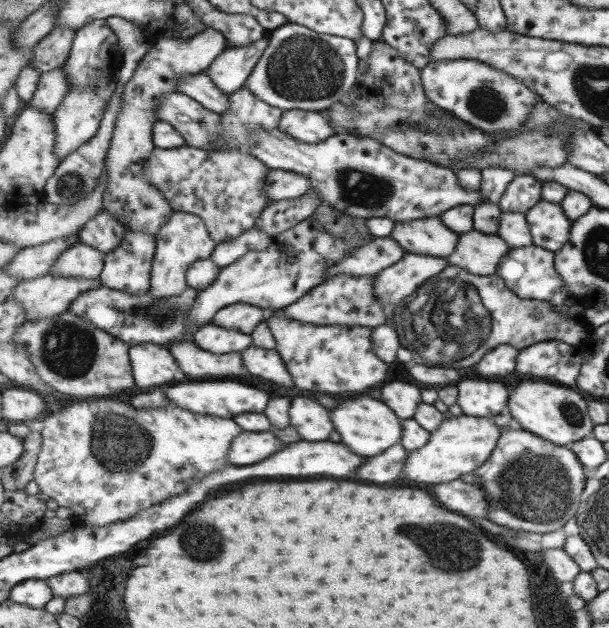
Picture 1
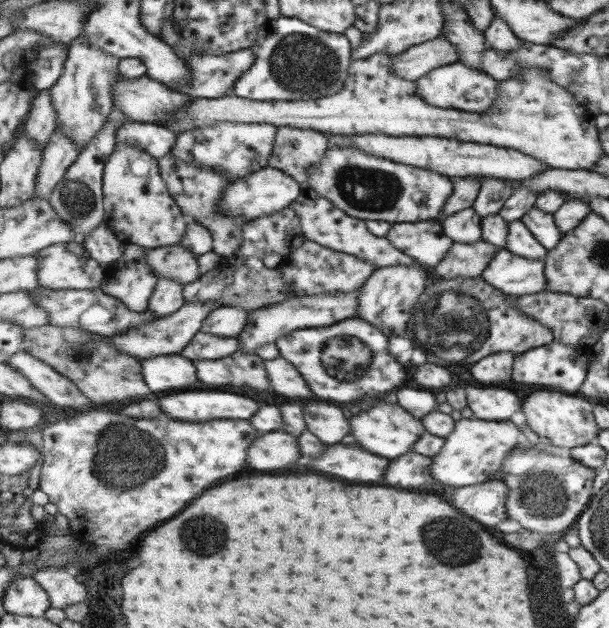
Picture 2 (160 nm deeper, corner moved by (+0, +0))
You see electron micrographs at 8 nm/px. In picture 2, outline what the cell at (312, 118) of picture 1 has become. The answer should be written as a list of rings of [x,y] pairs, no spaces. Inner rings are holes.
[[[287,125],[278,127],[268,166],[288,172],[303,188],[309,188],[308,168],[323,160],[329,145],[325,132]]]

